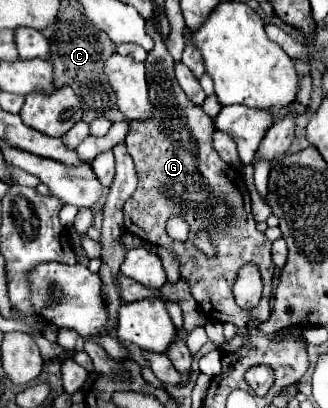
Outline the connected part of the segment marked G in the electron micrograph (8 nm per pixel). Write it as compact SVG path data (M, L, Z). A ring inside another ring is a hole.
M146 21L148 31L154 37L156 47L146 59L146 77L150 87L150 99L154 103L154 117L148 121L132 121L126 137L126 149L136 165L138 189L124 205L124 231L152 243L162 245L178 253L180 275L188 279L190 291L198 301L202 313L210 321L234 323L244 329L254 319L254 309L242 309L232 295L232 283L238 269L244 263L256 263L262 271L266 303L272 295L272 241L256 229L256 221L250 209L250 193L246 183L234 167L224 163L212 149L214 121L180 89L174 77L174 61L168 53L156 25ZM174 215L182 215L190 225L188 241L172 241L166 235L166 221ZM208 229L212 241L218 245L216 257L206 257L194 247L198 231Z

